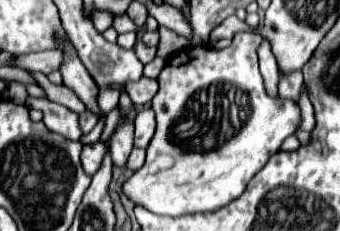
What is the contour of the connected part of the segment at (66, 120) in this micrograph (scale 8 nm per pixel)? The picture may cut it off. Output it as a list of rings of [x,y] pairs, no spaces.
[[[29,97],[25,105],[29,109],[43,111],[43,123],[47,125],[49,131],[59,133],[71,141],[79,141],[83,137],[83,131],[79,127],[79,115],[73,113],[71,109],[59,103],[53,103],[49,99],[35,99],[35,97]]]

